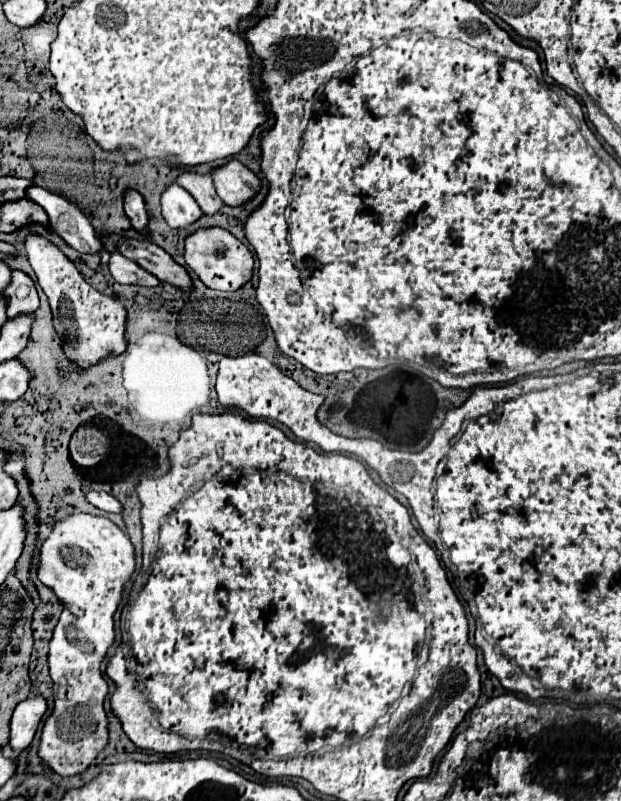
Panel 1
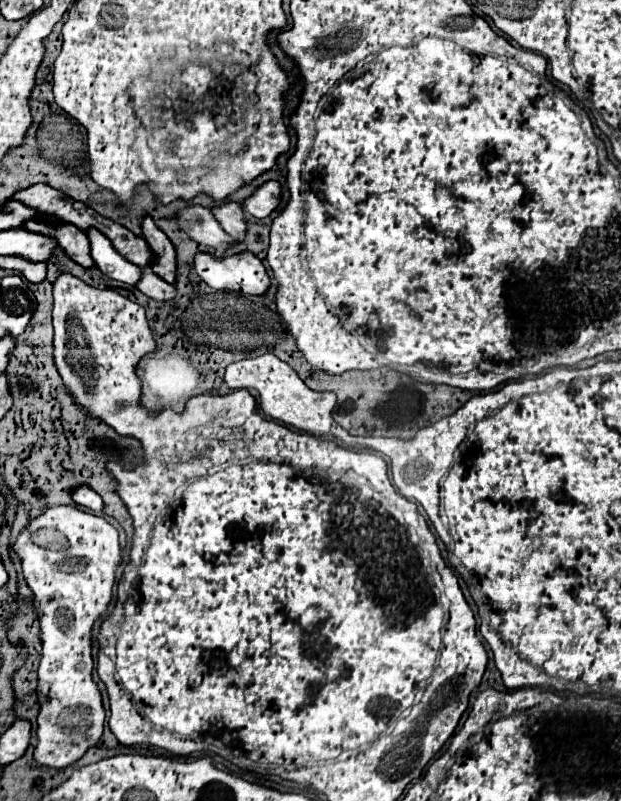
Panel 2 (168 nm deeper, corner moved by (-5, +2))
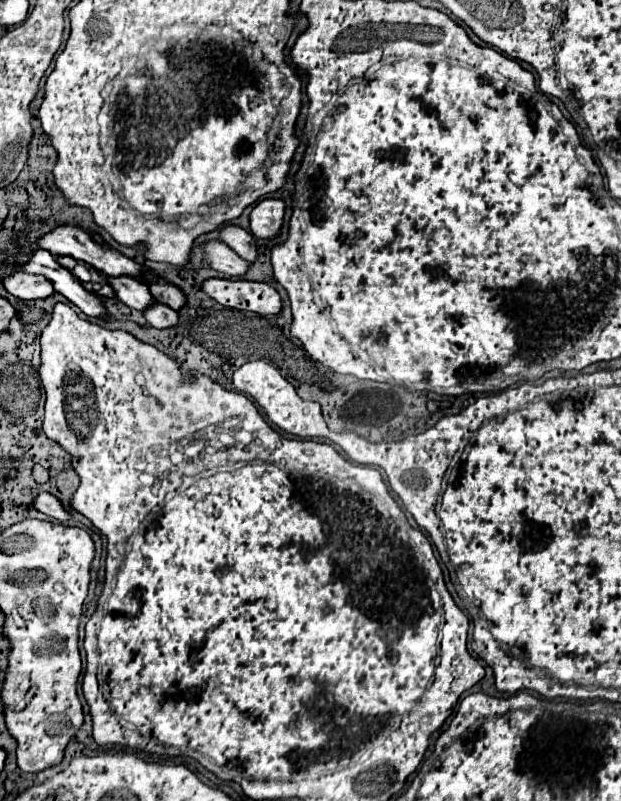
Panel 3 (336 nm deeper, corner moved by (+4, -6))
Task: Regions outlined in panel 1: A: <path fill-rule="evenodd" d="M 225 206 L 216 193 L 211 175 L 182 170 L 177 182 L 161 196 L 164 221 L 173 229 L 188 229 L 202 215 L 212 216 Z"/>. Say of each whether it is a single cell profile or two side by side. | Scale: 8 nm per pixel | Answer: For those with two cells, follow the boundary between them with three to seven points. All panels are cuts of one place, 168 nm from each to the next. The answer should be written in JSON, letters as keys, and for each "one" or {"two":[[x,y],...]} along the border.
{"A":{"two":[[176,183],[181,185],[193,197],[203,213]]}}

